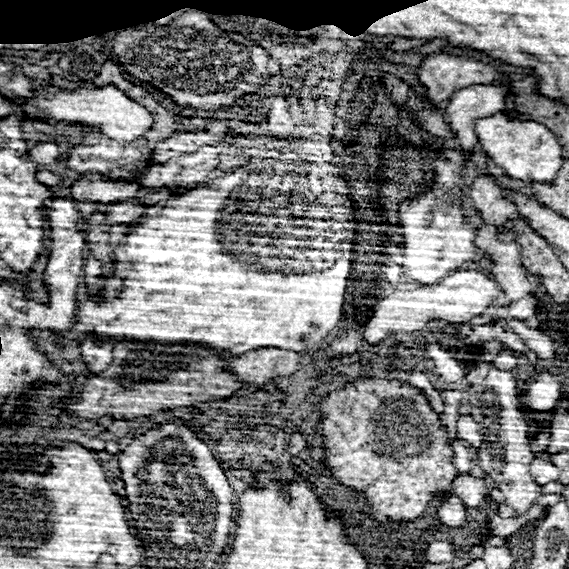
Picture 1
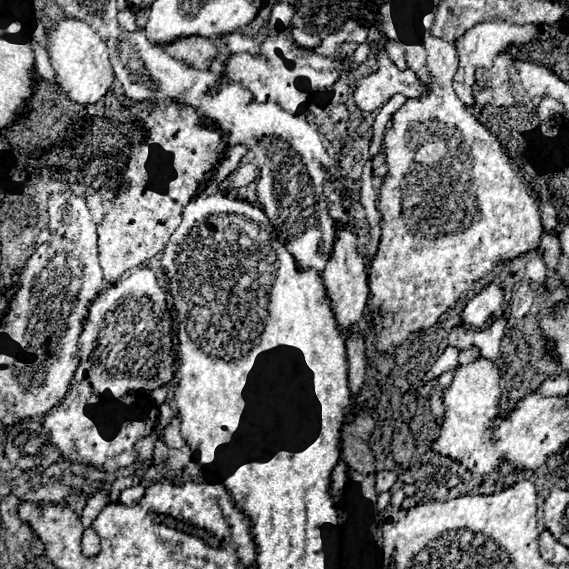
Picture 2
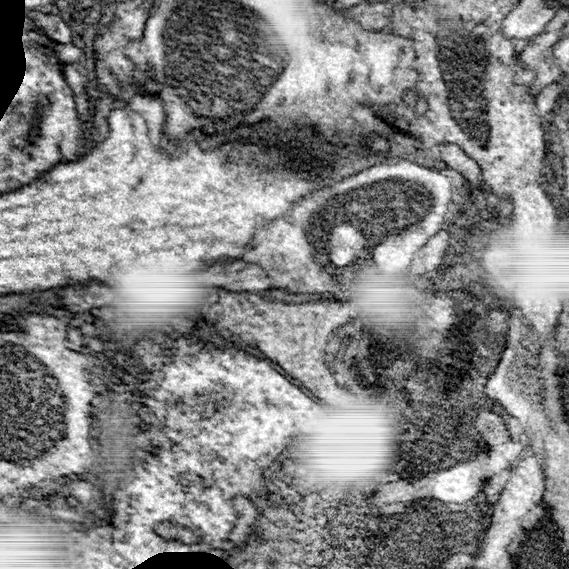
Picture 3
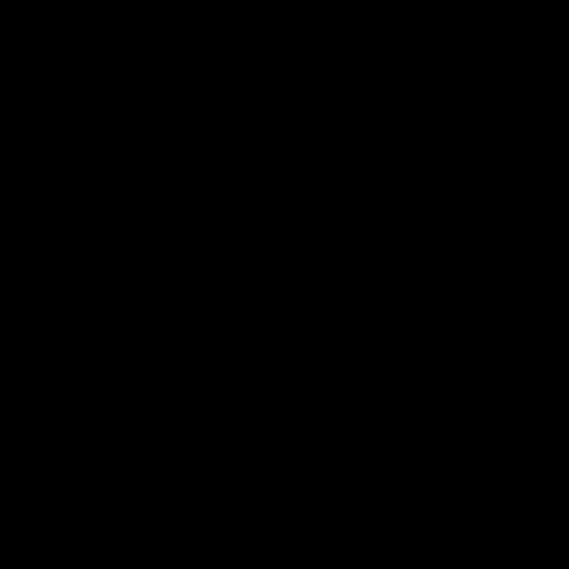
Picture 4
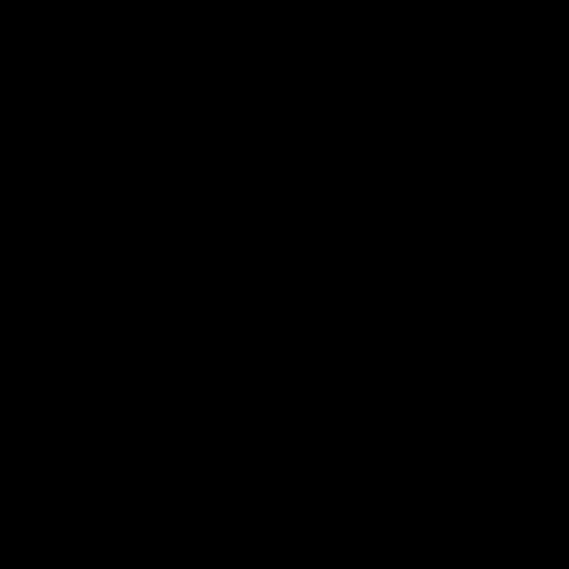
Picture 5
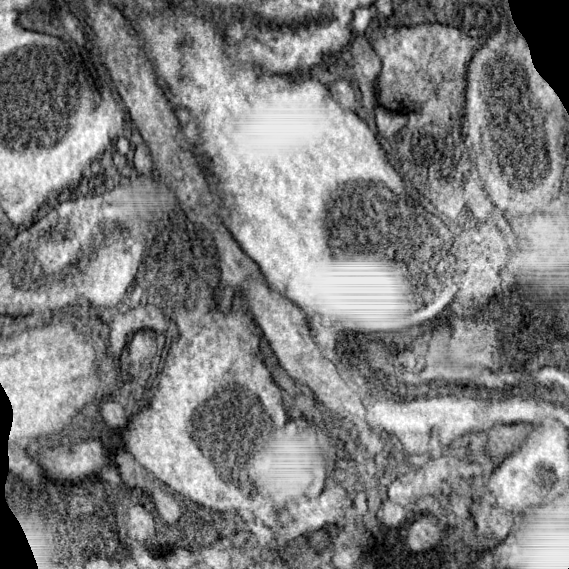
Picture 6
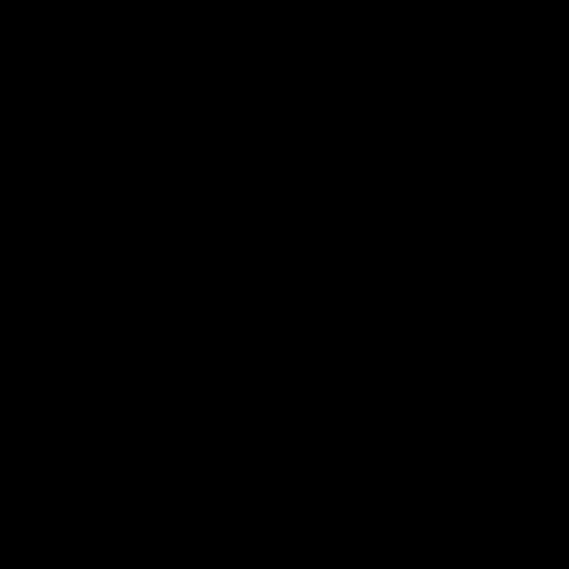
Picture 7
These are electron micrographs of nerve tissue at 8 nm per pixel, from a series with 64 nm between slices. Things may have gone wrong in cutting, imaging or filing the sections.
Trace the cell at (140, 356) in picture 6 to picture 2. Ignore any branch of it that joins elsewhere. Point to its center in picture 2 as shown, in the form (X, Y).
(490, 301)

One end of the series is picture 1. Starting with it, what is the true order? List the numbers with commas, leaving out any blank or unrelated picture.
1, 6, 2, 3

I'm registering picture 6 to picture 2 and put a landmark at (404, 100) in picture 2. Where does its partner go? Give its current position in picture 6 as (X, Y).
(309, 496)

